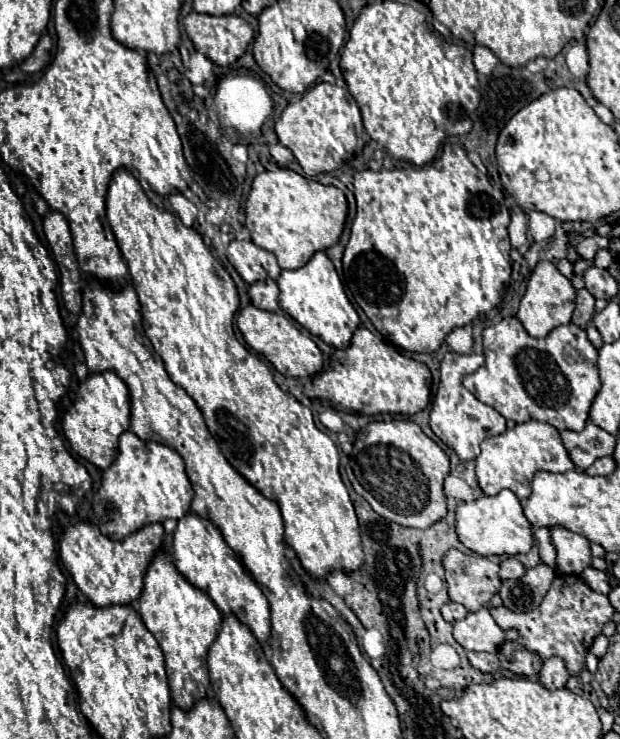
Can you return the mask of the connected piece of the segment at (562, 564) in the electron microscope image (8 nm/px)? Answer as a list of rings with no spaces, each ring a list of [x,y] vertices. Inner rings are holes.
[[[552,528],[552,542],[556,546],[558,558],[556,564],[564,574],[580,574],[584,568],[590,566],[592,554],[590,554],[590,542],[580,536],[572,534],[564,528]]]

